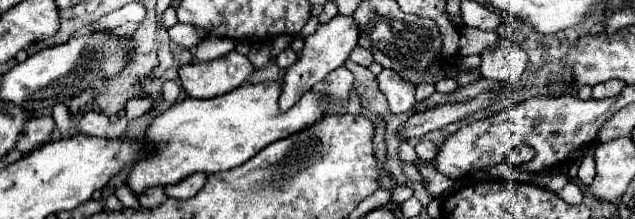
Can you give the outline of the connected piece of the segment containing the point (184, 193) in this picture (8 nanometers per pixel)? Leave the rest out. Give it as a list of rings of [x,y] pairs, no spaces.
[[[195,172],[187,178],[183,178],[181,182],[177,184],[169,184],[165,186],[165,194],[169,198],[177,198],[177,200],[185,200],[189,196],[195,196],[199,190],[201,190],[201,184],[205,184],[205,174],[201,172]]]

